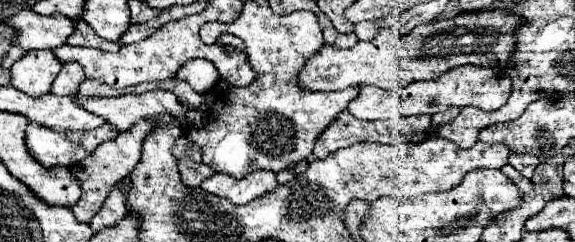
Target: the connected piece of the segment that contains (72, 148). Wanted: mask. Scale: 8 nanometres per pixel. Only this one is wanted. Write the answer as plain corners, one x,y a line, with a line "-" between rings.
29,123
25,143
31,157
43,167
69,169
91,153
93,137
97,147
103,141
115,139
117,129
111,123
103,123
95,131
53,131
49,127
37,127
37,123

